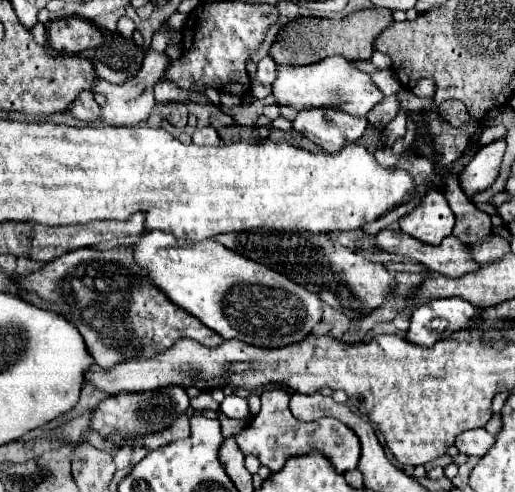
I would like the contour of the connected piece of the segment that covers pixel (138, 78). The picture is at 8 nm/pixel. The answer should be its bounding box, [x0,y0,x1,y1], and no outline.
[92,49,172,127]

